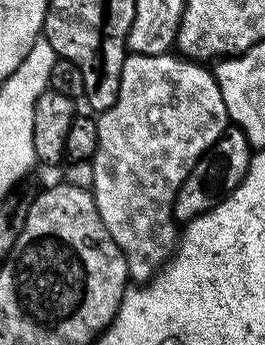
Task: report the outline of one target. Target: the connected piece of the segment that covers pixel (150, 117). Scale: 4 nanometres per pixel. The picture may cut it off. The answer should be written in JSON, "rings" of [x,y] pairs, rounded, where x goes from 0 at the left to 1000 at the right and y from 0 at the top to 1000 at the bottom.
{"rings":[[[487,157],[460,180],[460,214],[453,217],[453,246],[445,249],[445,296],[415,307],[415,319],[374,328],[362,348],[370,365],[370,435],[351,446],[340,484],[347,484],[347,533],[340,554],[347,571],[362,577],[370,620],[415,667],[415,690],[460,725],[460,736],[483,762],[483,794],[502,814],[555,817],[634,762],[668,704],[672,704],[672,643],[649,629],[649,588],[664,580],[672,551],[702,528],[709,507],[732,493],[732,481],[751,464],[766,464],[811,432],[819,412],[864,380],[868,351],[853,330],[853,296],[838,296],[838,261],[823,261],[823,238],[796,194],[766,183],[706,168],[683,168],[664,157],[623,157],[615,162],[517,162]]]}

